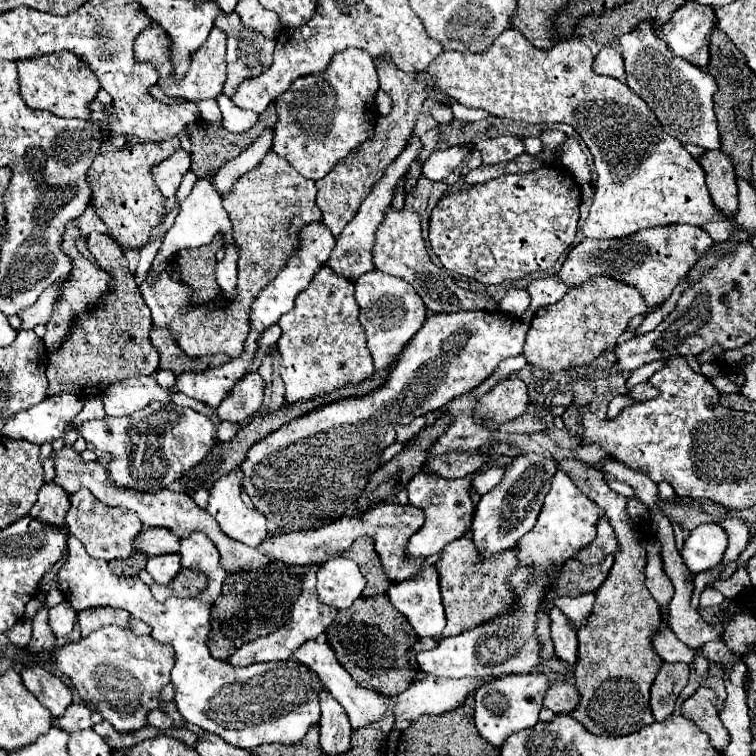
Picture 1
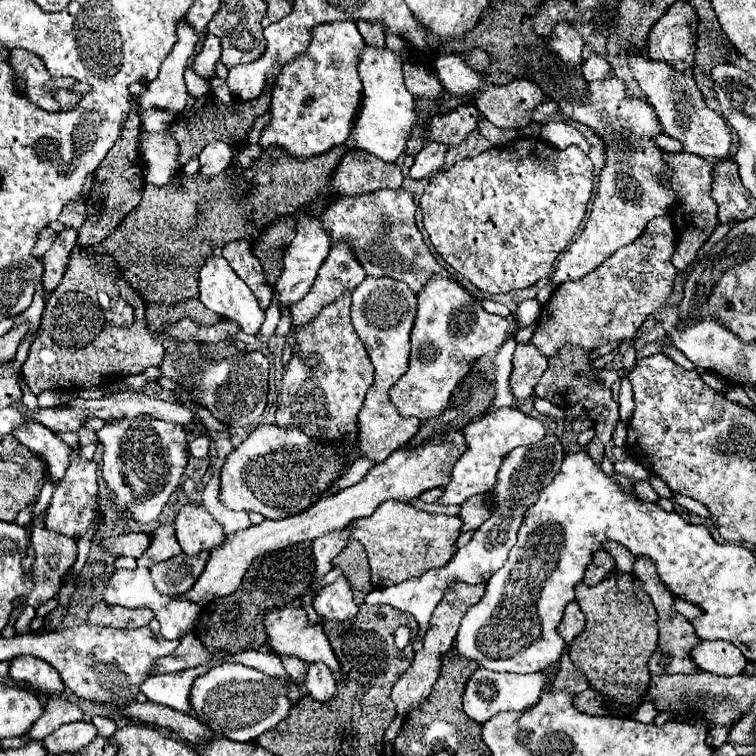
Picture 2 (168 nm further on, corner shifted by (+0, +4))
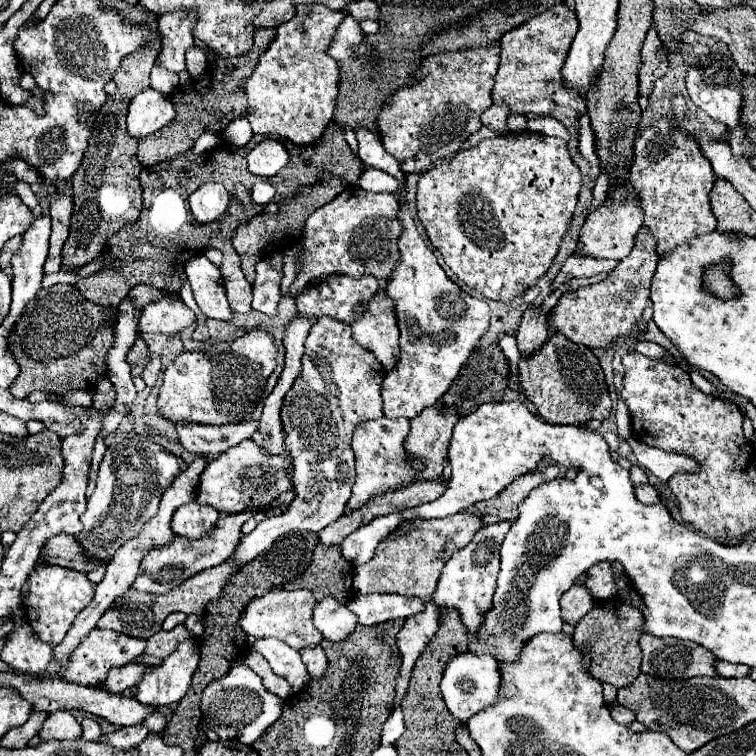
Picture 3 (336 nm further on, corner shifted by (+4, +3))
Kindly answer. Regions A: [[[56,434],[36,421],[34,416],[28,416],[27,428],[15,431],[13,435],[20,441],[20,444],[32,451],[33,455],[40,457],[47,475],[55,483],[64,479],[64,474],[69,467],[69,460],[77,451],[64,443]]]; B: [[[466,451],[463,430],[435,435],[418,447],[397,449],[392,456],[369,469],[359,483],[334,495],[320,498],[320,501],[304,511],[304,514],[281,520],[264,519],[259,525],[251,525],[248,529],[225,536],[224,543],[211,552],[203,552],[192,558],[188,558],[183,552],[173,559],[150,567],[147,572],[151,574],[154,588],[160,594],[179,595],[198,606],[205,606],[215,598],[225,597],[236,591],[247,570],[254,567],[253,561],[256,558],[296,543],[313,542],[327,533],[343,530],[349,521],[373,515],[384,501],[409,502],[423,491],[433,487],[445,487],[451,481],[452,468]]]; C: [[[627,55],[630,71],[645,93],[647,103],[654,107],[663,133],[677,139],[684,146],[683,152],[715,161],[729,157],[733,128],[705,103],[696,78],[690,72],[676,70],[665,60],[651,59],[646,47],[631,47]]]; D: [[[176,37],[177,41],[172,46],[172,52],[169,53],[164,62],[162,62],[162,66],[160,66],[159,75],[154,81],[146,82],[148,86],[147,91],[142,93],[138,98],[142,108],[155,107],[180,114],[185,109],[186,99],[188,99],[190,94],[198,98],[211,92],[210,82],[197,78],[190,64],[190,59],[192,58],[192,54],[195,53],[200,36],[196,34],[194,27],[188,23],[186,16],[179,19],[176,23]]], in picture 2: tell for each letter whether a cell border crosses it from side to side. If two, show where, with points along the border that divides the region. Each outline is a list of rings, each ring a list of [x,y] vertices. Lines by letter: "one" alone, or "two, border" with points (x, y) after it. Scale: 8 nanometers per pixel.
A: one
B: two, border (210, 552), (203, 570), (191, 588), (180, 595)
C: one
D: two, border (189, 63), (183, 76), (186, 88), (191, 93)

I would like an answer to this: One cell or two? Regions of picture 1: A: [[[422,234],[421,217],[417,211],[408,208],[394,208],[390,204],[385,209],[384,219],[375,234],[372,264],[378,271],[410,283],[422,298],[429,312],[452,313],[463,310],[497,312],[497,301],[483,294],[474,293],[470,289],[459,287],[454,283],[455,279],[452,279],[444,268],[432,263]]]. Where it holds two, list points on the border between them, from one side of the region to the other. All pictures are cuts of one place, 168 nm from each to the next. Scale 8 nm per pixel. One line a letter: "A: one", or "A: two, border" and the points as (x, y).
A: one

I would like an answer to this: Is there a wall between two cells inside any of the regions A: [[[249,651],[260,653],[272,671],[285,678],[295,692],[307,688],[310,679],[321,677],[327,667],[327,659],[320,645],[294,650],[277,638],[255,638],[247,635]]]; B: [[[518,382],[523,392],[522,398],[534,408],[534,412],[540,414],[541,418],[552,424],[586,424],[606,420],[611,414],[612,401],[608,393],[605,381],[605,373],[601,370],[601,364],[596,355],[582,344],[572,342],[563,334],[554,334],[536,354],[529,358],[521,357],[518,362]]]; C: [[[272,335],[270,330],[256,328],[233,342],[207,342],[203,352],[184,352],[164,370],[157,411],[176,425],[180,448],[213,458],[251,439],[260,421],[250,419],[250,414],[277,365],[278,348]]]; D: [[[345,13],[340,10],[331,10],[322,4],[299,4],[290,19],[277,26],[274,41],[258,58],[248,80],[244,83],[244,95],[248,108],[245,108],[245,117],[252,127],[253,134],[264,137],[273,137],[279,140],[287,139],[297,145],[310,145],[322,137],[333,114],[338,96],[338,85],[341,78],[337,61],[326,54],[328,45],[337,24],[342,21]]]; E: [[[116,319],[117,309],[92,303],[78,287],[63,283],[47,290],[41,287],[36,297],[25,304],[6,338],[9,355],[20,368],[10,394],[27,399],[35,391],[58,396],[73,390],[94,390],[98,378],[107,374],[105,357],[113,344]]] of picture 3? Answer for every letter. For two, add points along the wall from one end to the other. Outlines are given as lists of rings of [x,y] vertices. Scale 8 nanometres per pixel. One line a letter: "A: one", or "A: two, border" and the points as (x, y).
A: two, border (299, 651), (301, 661), (311, 678)
B: one
C: two, border (249, 418), (222, 424), (189, 424), (179, 422), (176, 425)
D: one
E: one

